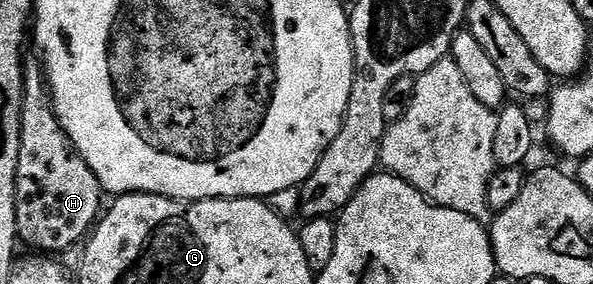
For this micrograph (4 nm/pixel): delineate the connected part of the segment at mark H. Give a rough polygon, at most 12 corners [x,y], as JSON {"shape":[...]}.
{"shape":[[42,64],[23,78],[17,231],[59,255],[104,208],[55,114]]}

